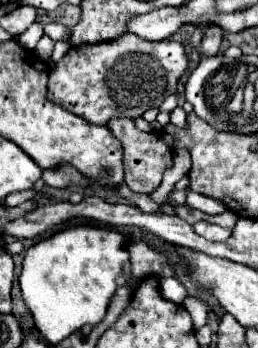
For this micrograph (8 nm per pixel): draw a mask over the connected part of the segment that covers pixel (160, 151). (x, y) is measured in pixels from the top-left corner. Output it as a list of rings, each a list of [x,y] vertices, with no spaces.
[[[128,118],[110,120],[108,128],[124,146],[124,170],[126,170],[124,182],[126,182],[126,186],[138,194],[152,194],[160,186],[164,170],[172,166],[172,148],[164,142],[162,134],[140,132],[140,130],[136,130],[134,120],[128,120]]]

